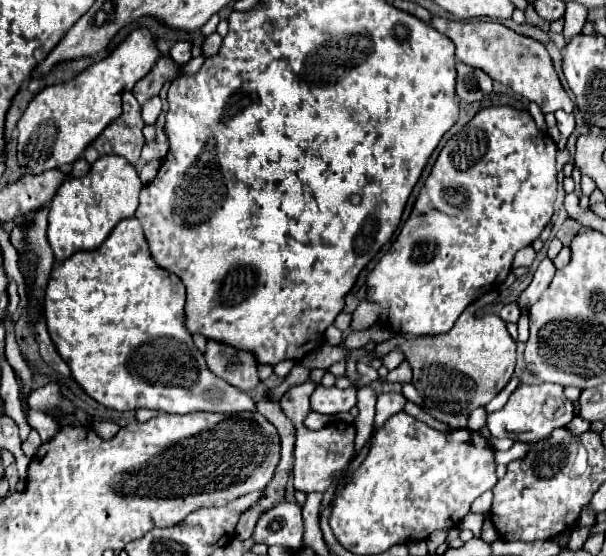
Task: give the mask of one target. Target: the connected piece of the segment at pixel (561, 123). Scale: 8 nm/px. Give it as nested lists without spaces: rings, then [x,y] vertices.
[[[558,111],[556,113],[556,119],[558,119],[558,129],[560,129],[561,138],[557,143],[558,149],[562,150],[565,148],[566,143],[576,127],[576,117],[574,113],[564,113],[564,111]]]

